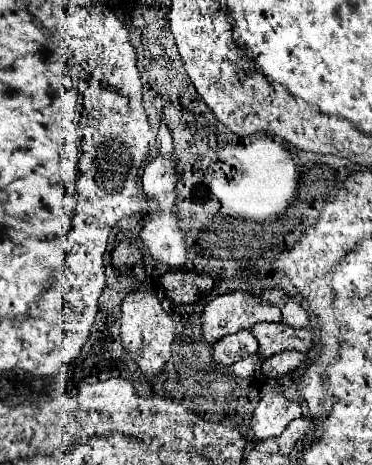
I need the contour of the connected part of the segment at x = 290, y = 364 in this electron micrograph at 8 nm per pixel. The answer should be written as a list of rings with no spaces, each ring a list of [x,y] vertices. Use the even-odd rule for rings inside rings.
[[[283,351],[279,355],[271,355],[261,363],[261,371],[265,377],[283,377],[295,371],[301,363],[307,361],[307,355],[299,351]]]

